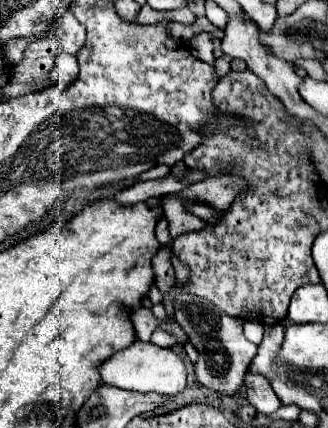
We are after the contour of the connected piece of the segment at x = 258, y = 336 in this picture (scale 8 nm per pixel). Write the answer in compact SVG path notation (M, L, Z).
M245 322L245 336L249 342L259 346L263 340L263 326L257 322Z

